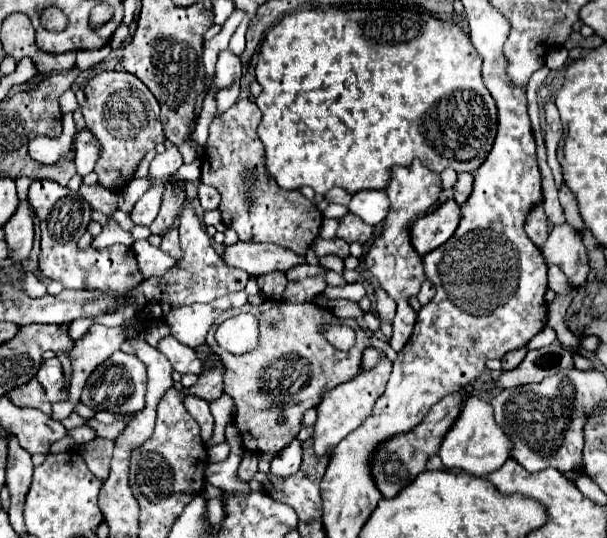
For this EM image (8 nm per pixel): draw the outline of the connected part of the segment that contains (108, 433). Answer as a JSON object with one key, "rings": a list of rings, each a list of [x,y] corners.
{"rings":[[[125,417],[125,419],[123,419],[123,421],[119,421],[119,423],[113,423],[113,425],[103,425],[103,423],[99,423],[97,419],[89,419],[89,421],[87,421],[87,425],[95,429],[97,437],[114,441],[115,435],[119,435],[119,431],[123,429],[123,425],[127,425],[127,419],[129,419],[129,417]]]}

